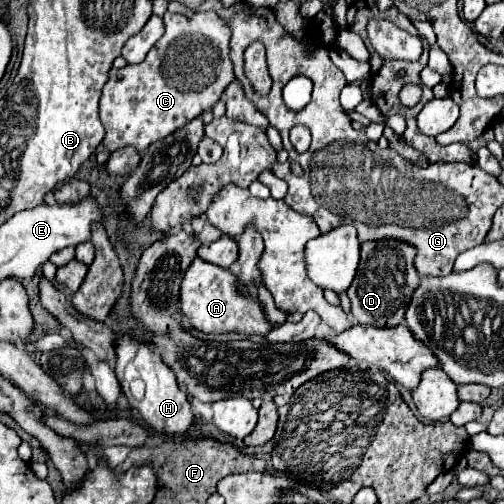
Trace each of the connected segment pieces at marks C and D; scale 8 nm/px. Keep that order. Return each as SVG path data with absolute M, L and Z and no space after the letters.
M197 11L193 17L165 13L163 19L165 35L141 63L109 71L99 101L107 151L135 147L143 153L151 143L165 139L211 109L235 79L229 59L229 27L215 11Z
M379 239L361 243L361 261L357 275L347 289L351 299L351 315L361 325L373 327L395 327L403 323L405 311L413 293L419 287L419 273L413 265L417 249L399 239Z

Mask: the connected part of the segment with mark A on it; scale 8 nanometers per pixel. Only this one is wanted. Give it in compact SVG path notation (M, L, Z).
M199 257L191 263L181 283L181 311L191 319L195 329L205 333L243 331L267 335L273 329L273 325L265 319L259 301L253 297L243 297L237 291L237 277L231 271L211 265Z

